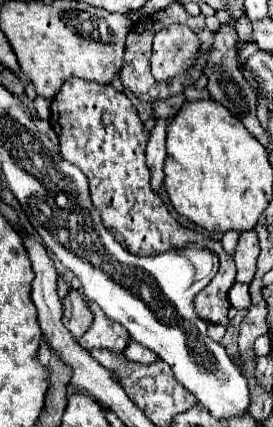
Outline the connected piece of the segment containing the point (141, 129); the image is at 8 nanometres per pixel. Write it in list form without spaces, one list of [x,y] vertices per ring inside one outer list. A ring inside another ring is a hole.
[[[68,79],[52,101],[50,125],[58,133],[60,153],[64,155],[64,159],[78,165],[82,173],[88,177],[92,203],[100,211],[104,225],[108,225],[108,229],[114,229],[124,237],[126,249],[132,255],[140,255],[140,257],[158,255],[170,249],[180,249],[188,243],[196,243],[218,255],[220,273],[210,281],[206,289],[202,289],[196,295],[194,305],[200,319],[226,325],[228,291],[234,285],[234,275],[236,275],[234,259],[222,249],[218,241],[212,241],[194,229],[186,229],[176,219],[172,219],[162,199],[152,193],[150,171],[144,157],[144,149],[150,133],[140,121],[132,101],[124,93],[116,91],[112,85],[100,85],[84,79]],[[72,87],[80,87],[78,113],[66,111],[66,95],[68,89],[72,91]]]

